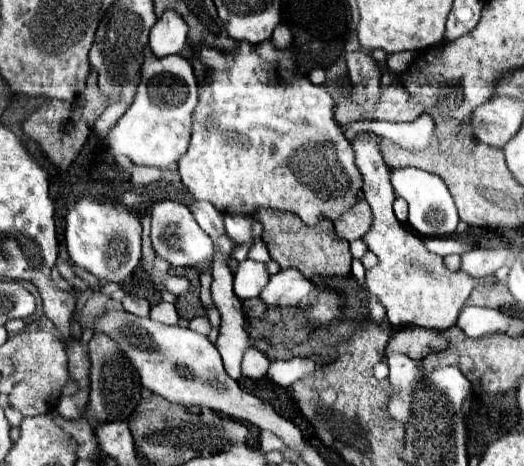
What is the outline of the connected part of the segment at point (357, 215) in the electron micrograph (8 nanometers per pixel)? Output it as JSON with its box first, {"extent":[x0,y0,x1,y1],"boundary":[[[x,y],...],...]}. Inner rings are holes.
{"extent":[334,199,372,241],"boundary":[[[360,199],[348,213],[344,213],[338,221],[334,221],[334,231],[340,239],[346,241],[354,241],[354,239],[362,239],[372,225],[372,211],[370,205]]]}

